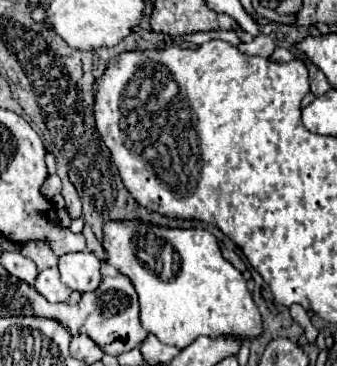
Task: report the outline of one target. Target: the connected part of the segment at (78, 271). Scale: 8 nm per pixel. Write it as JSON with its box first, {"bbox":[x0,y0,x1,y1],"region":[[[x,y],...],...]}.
{"bbox":[57,253,101,291],"region":[[[65,253],[59,257],[57,267],[61,271],[61,281],[73,291],[93,291],[101,283],[101,261],[93,253]]]}

